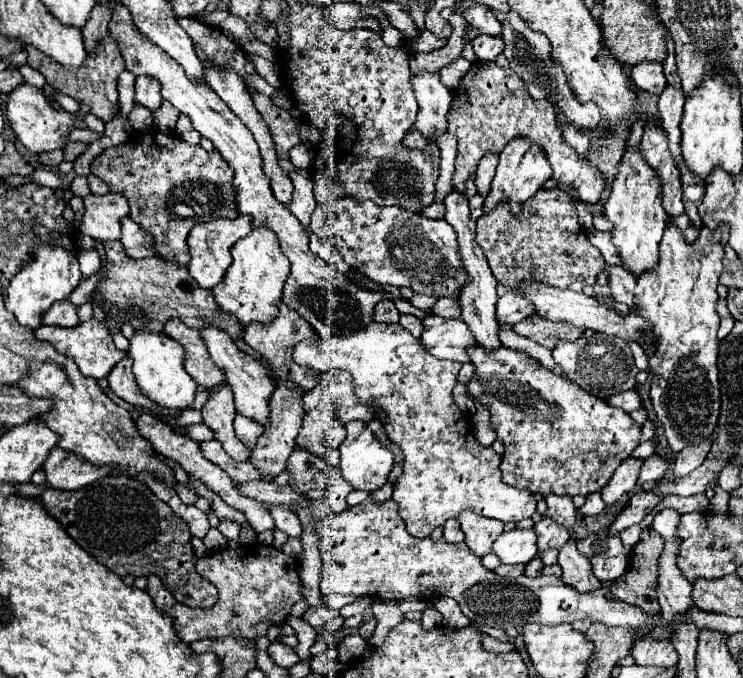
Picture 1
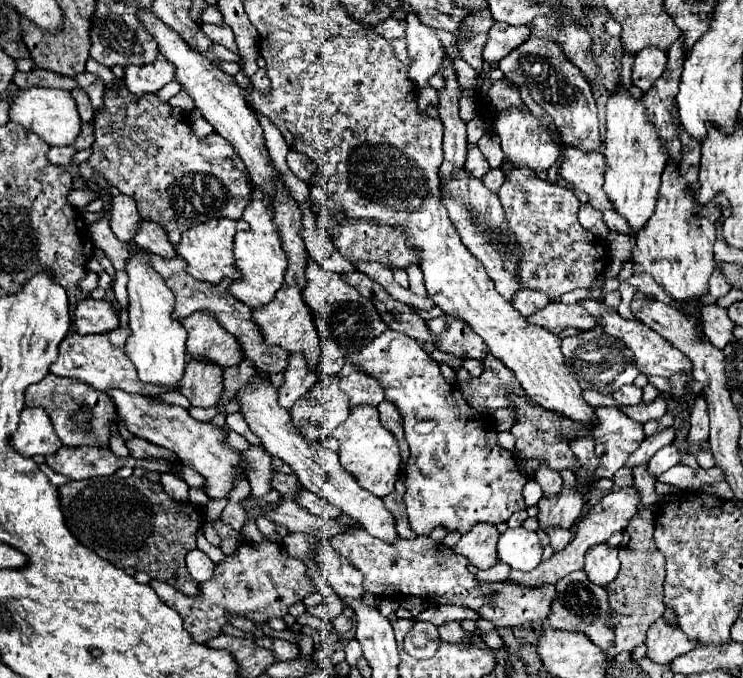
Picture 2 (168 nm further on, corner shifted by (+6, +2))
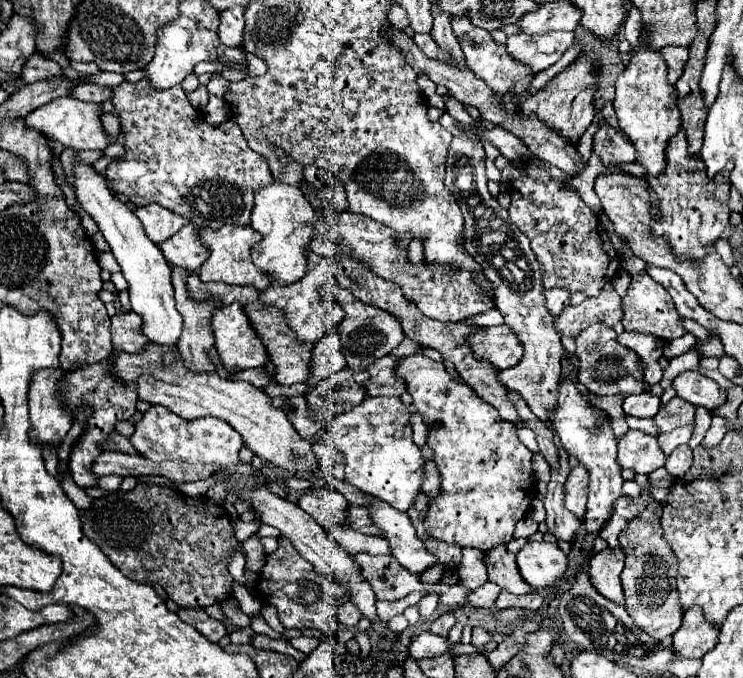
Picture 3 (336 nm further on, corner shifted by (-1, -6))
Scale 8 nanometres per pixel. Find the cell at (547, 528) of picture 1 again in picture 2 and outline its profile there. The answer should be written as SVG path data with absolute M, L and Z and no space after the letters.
M565 486L561 488L559 494L551 496L551 498L541 498L539 506L539 524L541 528L547 528L551 524L561 526L561 528L571 528L577 518L581 516L581 508L583 508L583 498L581 492L573 486Z

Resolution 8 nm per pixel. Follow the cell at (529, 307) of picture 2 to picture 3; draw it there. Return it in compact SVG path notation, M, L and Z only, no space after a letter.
M562 288L544 290L544 296L546 296L546 308L550 308L550 312L554 312L554 316L558 316L564 310L564 306L568 306L568 302L570 302L570 294Z

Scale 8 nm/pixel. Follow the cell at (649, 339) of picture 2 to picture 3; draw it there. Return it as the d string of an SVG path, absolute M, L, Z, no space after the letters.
M684 370L672 380L672 388L680 398L694 406L704 406L708 410L720 406L726 400L726 392L708 376L696 370Z

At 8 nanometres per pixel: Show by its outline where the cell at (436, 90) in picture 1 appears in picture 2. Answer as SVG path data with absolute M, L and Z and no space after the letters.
M403 4L403 10L407 12L407 48L411 54L413 64L409 66L409 80L423 88L427 86L427 80L439 72L439 60L443 58L445 50L441 46L441 40L437 38L435 30L425 26L419 16L411 10L409 4Z

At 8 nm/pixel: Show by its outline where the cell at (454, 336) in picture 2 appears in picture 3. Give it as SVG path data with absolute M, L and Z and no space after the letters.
M508 326L478 328L472 336L466 336L466 344L474 356L486 356L496 370L514 366L522 358L522 344Z

